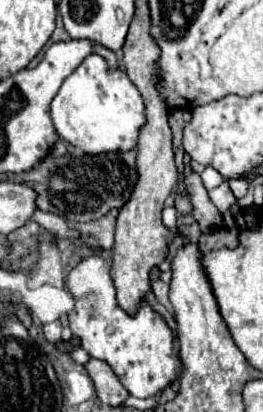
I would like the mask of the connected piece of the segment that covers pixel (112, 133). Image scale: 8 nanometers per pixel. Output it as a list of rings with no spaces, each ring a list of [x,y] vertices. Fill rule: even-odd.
[[[91,53],[75,73],[63,81],[51,103],[51,117],[57,133],[89,155],[133,149],[139,129],[145,123],[139,89],[121,67],[111,69],[107,59],[99,53]]]

